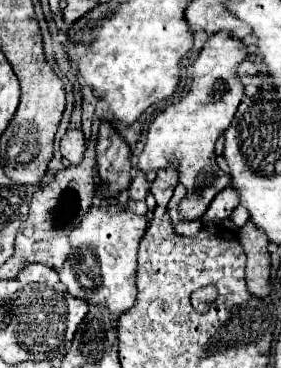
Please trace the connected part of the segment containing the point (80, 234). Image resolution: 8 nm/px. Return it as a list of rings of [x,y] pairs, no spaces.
[[[103,201],[101,205],[91,205],[79,227],[75,227],[69,233],[71,243],[71,255],[67,257],[63,269],[59,271],[61,283],[67,287],[67,293],[75,299],[85,299],[87,305],[103,305],[111,313],[111,323],[115,325],[117,319],[123,315],[123,311],[129,311],[135,303],[135,269],[137,269],[137,249],[139,241],[147,227],[146,215],[135,215],[131,211],[117,209],[117,201]]]

